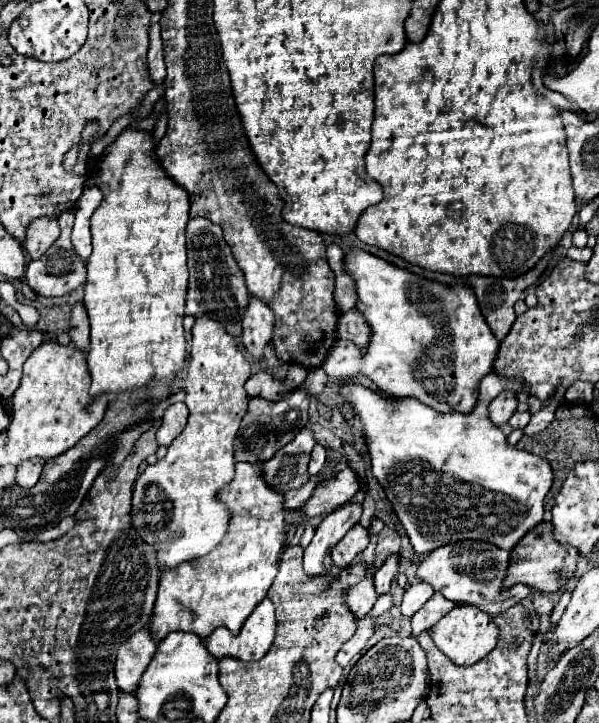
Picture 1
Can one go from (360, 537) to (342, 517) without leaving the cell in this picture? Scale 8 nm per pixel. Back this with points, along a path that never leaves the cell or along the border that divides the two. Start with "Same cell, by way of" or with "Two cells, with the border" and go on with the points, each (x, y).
Two cells, with the border (333, 568), (332, 551), (345, 537), (345, 534), (351, 528), (354, 528), (355, 524), (359, 523)

